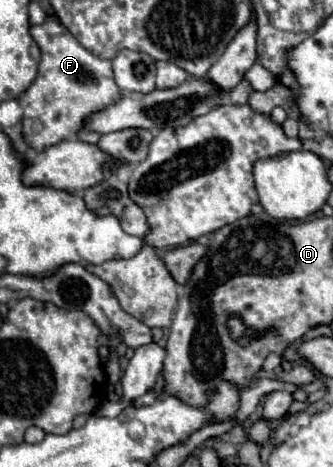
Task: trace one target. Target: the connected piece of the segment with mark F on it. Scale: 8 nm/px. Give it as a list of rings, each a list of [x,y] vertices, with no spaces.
[[[51,17],[41,27],[31,27],[31,37],[37,41],[41,49],[41,61],[39,61],[39,73],[33,85],[19,97],[21,107],[25,109],[23,115],[23,137],[29,143],[33,151],[43,151],[45,147],[51,147],[69,135],[77,133],[81,129],[81,119],[89,115],[89,111],[101,111],[105,103],[113,103],[113,99],[121,99],[121,91],[113,79],[111,61],[105,61],[91,51],[87,51],[61,23],[57,17]]]

